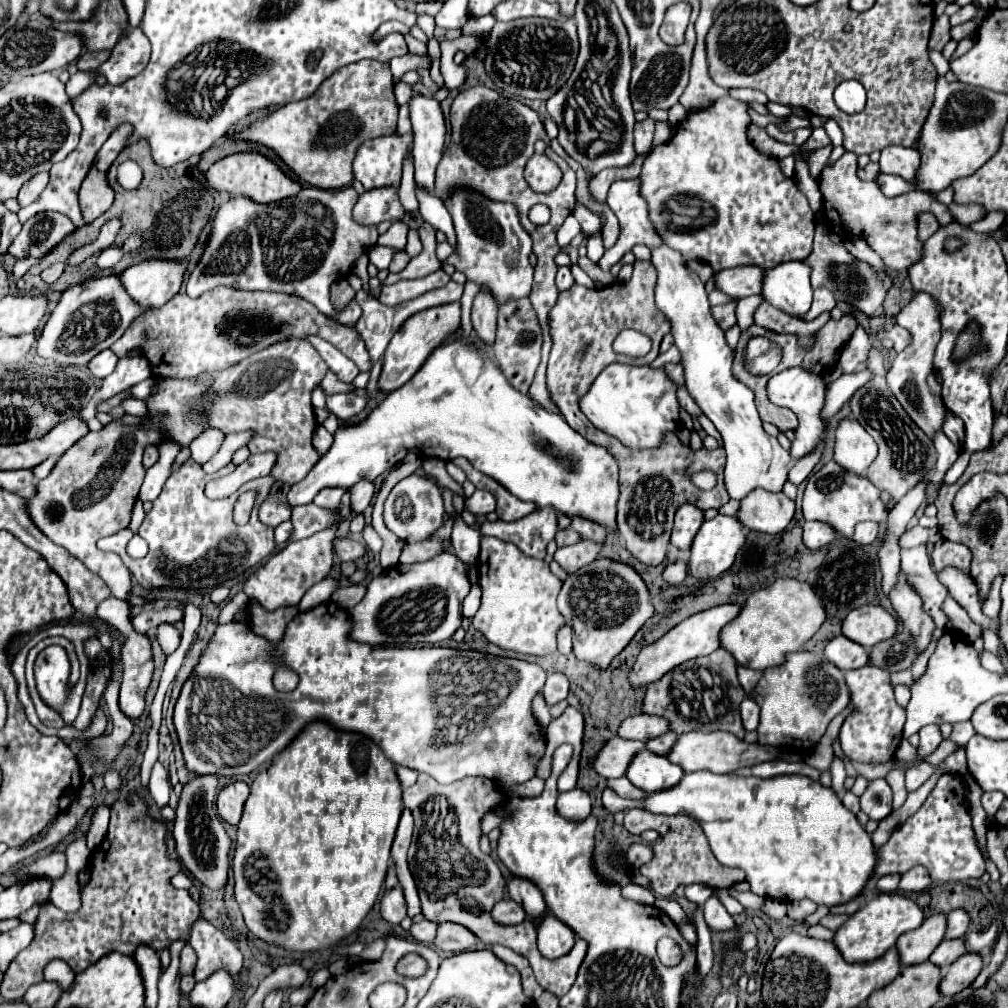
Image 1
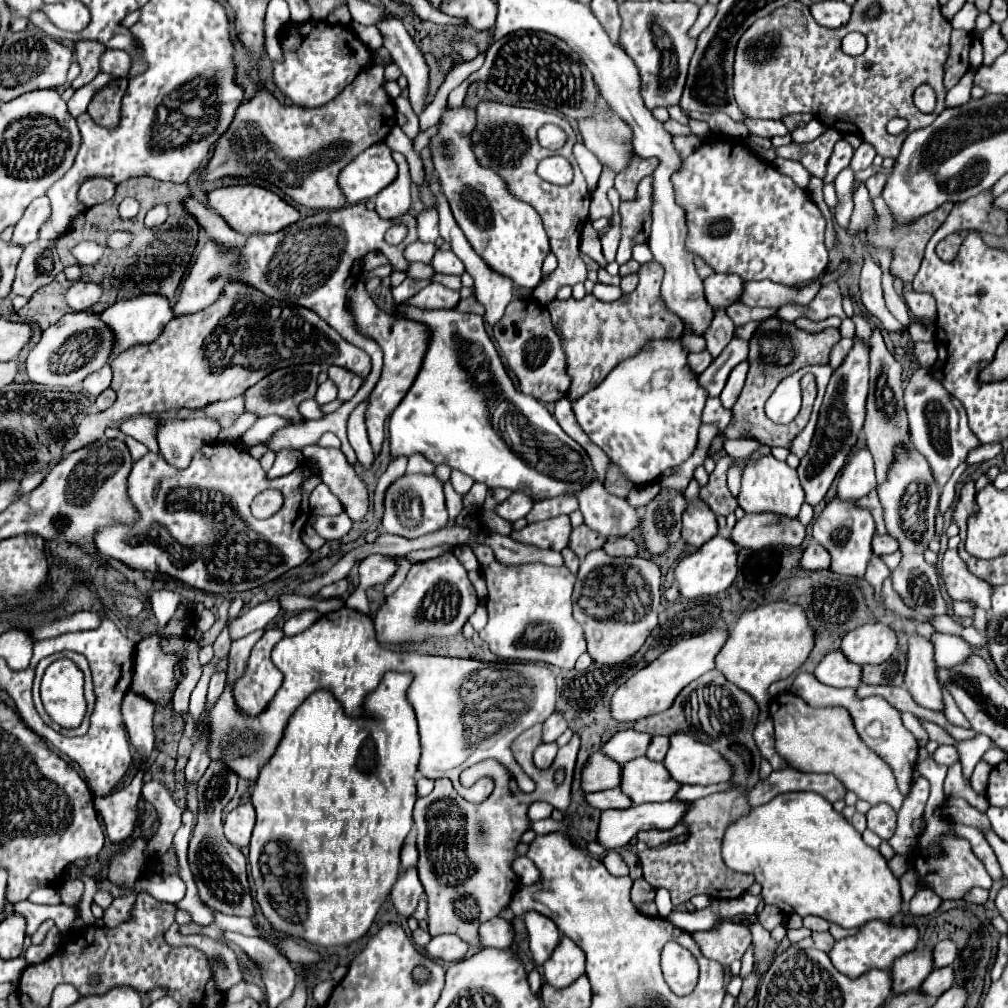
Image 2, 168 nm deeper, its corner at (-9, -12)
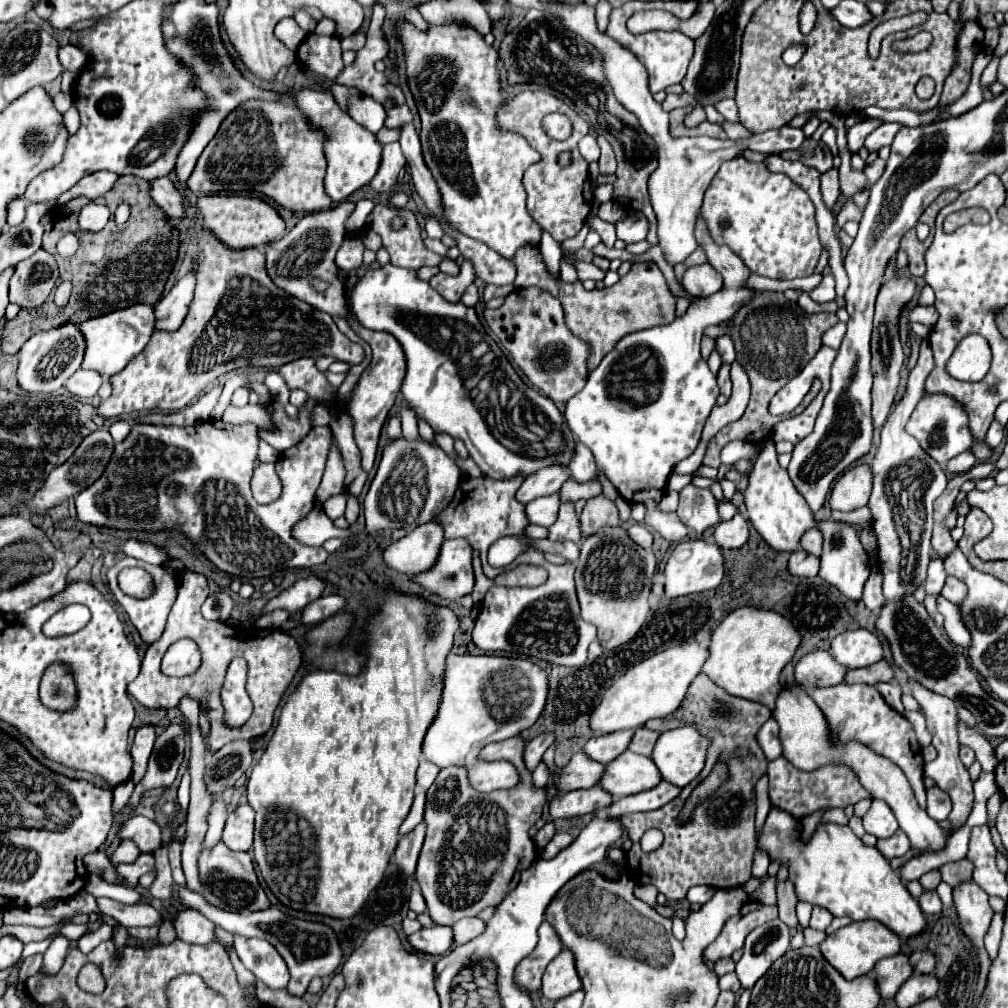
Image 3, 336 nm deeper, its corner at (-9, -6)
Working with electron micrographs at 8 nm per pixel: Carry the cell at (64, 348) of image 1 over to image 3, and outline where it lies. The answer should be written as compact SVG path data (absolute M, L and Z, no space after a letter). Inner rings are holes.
M62 325L58 329L36 333L22 345L18 353L20 363L16 375L18 375L20 389L28 393L42 393L42 395L62 389L66 379L80 369L82 353L84 353L82 333L78 333L76 325Z

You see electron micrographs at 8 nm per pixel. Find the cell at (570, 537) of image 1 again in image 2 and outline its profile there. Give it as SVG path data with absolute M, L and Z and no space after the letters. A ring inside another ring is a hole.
M580 525L578 529L572 531L568 547L570 547L580 559L584 559L590 551L602 549L602 543L604 543L604 539L602 539L600 535L594 535L594 531L590 531L586 525Z

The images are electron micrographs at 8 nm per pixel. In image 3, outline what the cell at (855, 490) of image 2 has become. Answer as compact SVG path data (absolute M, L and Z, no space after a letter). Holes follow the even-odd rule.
M858 465L844 475L838 477L832 493L830 493L830 507L836 511L854 511L864 507L870 497L870 467Z

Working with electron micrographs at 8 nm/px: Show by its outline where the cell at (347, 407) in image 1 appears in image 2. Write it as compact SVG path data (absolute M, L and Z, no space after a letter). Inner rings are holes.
M314 399L302 401L302 405L300 405L300 413L302 413L306 419L320 419L320 417L326 417L326 413L318 407L318 403L316 403Z

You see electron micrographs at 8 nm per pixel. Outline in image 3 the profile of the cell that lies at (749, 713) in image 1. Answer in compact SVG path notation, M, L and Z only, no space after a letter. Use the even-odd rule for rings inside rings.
M768 719L762 729L758 731L758 743L762 745L762 751L768 761L774 761L782 755L782 743L778 739L778 723L774 719Z

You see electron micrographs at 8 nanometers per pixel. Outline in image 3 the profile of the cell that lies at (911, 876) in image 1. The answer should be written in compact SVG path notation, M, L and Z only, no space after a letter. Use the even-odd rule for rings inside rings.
M924 891L924 895L920 897L918 903L926 915L936 915L942 911L942 901L936 891Z

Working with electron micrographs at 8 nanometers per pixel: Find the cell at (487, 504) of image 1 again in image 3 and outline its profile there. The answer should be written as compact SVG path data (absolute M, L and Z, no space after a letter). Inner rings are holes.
M550 465L532 475L528 475L518 489L516 497L522 503L530 503L538 497L556 493L570 479L570 469L566 465Z

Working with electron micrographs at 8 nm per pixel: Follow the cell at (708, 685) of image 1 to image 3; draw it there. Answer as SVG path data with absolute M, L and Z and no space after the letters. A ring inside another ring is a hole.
M700 673L690 683L686 699L674 713L662 719L652 719L644 725L658 733L690 725L698 733L710 737L710 745L702 773L696 777L694 783L686 785L674 801L666 803L656 811L630 813L622 817L622 827L632 839L632 849L626 853L626 865L628 865L626 871L632 881L654 885L660 893L666 895L668 901L682 901L692 885L710 885L716 889L728 889L728 887L740 887L752 877L750 869L756 849L754 785L762 775L766 775L768 767L768 761L756 741L756 733L770 717L772 711L766 709L766 705L754 701L742 701L740 697L730 697L728 693L722 693L722 689L718 689L718 685L714 685L706 675ZM716 763L724 763L728 767L728 779L716 789L714 795L710 795L704 803L696 805L688 825L680 825L676 819L680 809L684 807L684 801L690 797L692 789L710 775ZM650 827L658 827L664 833L664 843L660 849L644 853L640 849L640 837Z

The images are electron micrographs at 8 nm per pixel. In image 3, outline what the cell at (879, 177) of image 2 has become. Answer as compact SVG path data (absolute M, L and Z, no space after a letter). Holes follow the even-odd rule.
M878 157L874 163L866 165L864 175L868 177L868 181L870 181L870 183L874 183L874 181L884 173L884 165L886 165L886 163L884 163L884 159L880 159L880 157Z

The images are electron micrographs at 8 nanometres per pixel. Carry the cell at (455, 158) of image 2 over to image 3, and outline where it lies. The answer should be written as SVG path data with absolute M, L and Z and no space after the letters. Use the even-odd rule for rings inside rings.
M398 21L394 23L394 29L396 39L404 47L408 87L422 119L422 155L440 191L442 217L450 227L456 227L458 233L486 243L506 259L512 259L522 245L538 245L542 229L526 211L526 191L522 187L522 175L534 161L538 161L538 153L530 147L526 137L500 129L496 121L498 109L506 103L506 97L500 91L500 55L496 47L488 45L484 35L472 25L446 23L430 25L428 31L420 31L408 21Z

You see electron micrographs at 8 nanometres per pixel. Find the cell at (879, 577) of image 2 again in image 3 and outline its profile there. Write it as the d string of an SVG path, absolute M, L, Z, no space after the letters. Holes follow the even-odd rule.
M872 571L872 575L868 577L866 585L864 585L864 597L862 597L864 605L872 611L872 613L880 613L882 605L884 605L884 595L882 595L882 575L878 571Z

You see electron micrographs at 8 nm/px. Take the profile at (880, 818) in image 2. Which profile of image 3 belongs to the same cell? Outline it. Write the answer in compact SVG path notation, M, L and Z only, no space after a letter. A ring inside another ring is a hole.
M874 799L870 811L864 817L864 829L878 839L888 839L898 831L898 821L884 801Z

